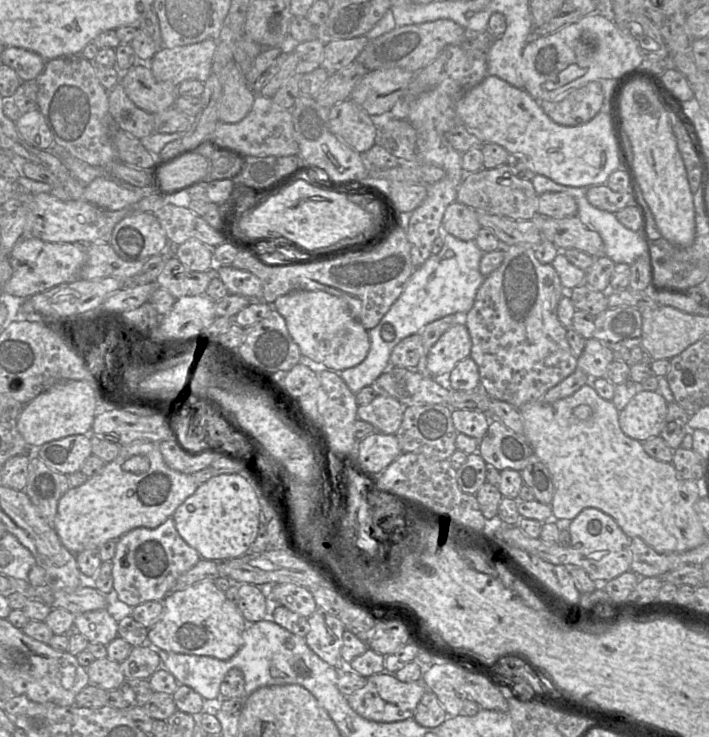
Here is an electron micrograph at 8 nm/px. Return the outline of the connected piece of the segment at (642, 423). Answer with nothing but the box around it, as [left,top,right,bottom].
[619,391,668,442]

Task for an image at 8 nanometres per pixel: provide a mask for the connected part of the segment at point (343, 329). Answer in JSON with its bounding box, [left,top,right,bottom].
[272,290,370,371]

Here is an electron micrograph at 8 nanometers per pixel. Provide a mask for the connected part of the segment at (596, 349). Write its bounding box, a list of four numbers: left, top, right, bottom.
[577,337,613,379]

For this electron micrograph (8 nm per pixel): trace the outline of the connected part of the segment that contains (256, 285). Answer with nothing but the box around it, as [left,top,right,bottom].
[217,266,262,301]

